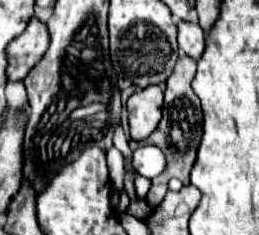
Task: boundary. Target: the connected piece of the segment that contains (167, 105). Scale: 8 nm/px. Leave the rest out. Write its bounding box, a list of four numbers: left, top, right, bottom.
[146,55,202,207]

